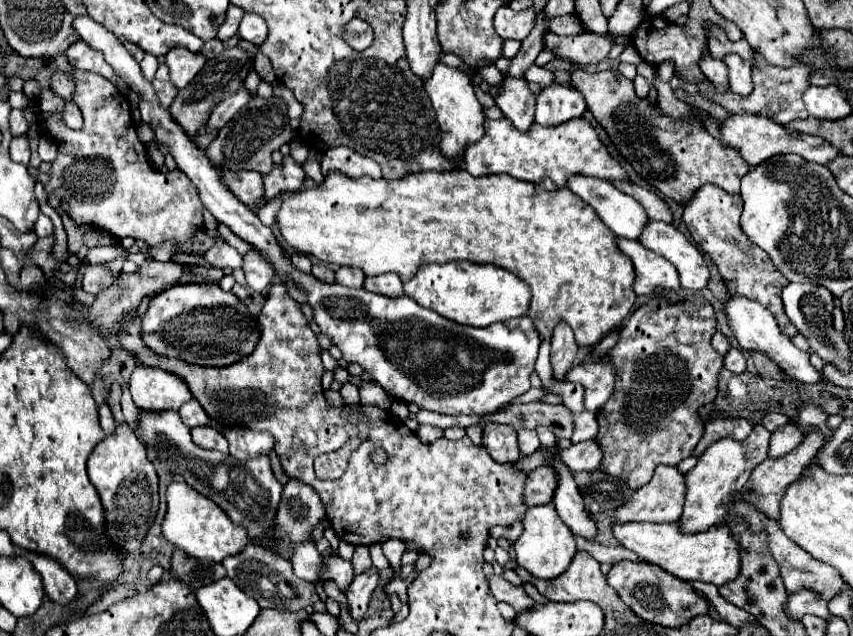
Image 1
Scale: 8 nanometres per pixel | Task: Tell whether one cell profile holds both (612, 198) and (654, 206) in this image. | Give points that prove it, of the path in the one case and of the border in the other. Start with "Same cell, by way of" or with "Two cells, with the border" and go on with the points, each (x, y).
Two cells, with the border (612, 181), (615, 188), (632, 196), (641, 204), (645, 209), (648, 219)

